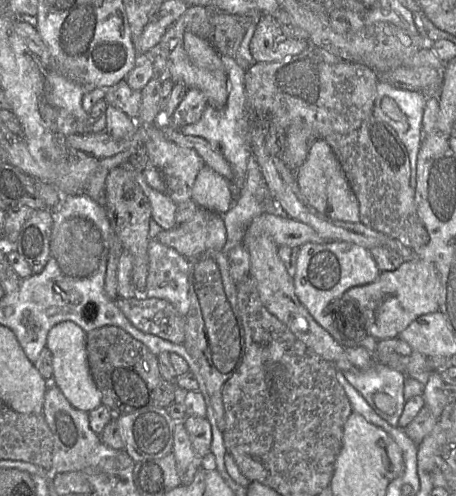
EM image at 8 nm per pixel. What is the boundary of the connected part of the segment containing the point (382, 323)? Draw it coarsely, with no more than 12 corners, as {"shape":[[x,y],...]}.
{"shape":[[415,256],[350,288],[353,303],[370,336],[394,338],[439,311],[440,277]]}

